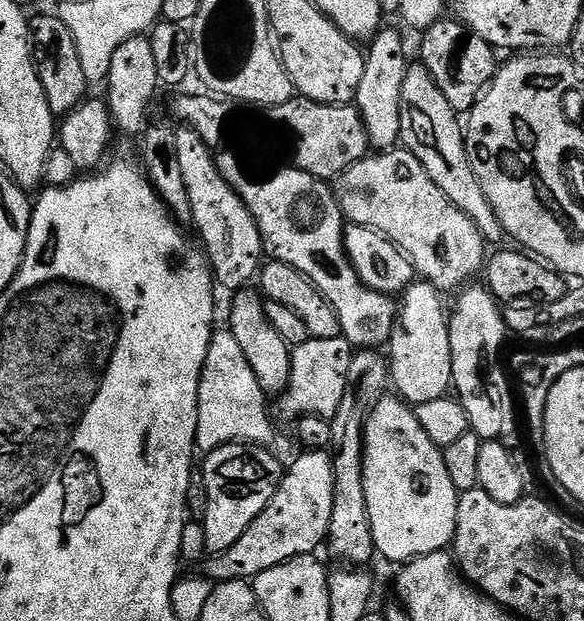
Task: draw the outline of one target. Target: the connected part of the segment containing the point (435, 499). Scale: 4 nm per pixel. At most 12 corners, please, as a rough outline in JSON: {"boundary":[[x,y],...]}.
{"boundary":[[381,397],[364,486],[381,558],[451,546],[459,496],[415,408]]}

